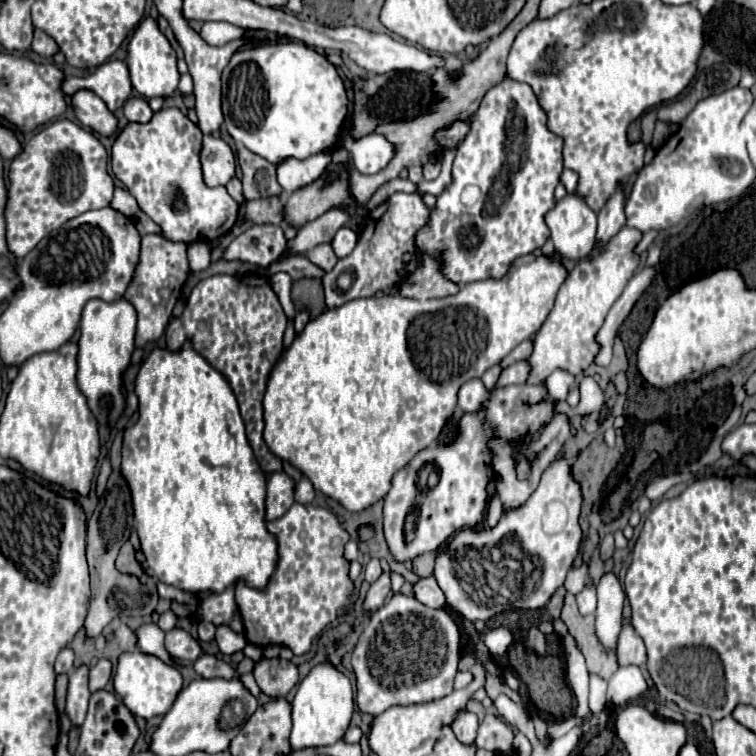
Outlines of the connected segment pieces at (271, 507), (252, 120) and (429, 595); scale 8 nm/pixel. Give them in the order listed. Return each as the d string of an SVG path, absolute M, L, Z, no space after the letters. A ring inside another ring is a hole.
M284 472L272 474L268 480L266 520L280 518L292 504L294 504L294 482Z
M302 42L258 44L238 50L222 72L222 112L224 126L230 136L244 144L250 152L266 158L272 164L282 164L288 158L306 160L312 154L332 152L338 148L338 132L348 114L348 94L336 68L326 56L310 50Z
M434 576L420 578L420 580L412 586L412 592L414 592L414 598L418 598L422 604L426 604L426 606L430 606L430 608L444 608L444 606L446 606L446 600L444 600L442 590L438 588Z

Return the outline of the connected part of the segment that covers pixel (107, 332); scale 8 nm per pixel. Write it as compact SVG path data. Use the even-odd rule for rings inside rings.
M94 298L82 310L78 340L78 386L86 396L90 410L102 424L112 426L124 410L120 384L122 372L130 364L130 356L134 350L136 320L136 308L126 298L120 298L116 302L104 302Z

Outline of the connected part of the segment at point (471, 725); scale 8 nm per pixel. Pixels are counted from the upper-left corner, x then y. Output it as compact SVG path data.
M466 708L460 710L452 722L452 730L460 742L474 744L476 730L478 730L478 716Z

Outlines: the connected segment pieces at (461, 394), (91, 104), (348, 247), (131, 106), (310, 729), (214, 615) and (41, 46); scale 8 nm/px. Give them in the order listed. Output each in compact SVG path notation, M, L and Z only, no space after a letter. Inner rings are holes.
M480 378L468 380L458 390L458 408L464 414L480 414L488 400L490 400L490 390L482 384Z
M78 90L72 96L72 108L76 118L86 126L104 136L112 136L116 128L114 114L106 108L106 104L90 90Z
M342 226L342 228L336 232L334 240L332 240L332 248L334 248L336 256L338 256L338 258L348 256L348 254L354 250L356 240L358 240L356 232L354 232L350 226Z
M132 96L126 100L124 104L124 116L132 122L146 122L152 116L152 110L148 106L148 102L140 96Z
M330 662L314 666L308 676L300 682L296 696L292 700L292 734L290 744L294 750L308 746L328 746L338 742L352 720L354 712L354 692L350 680L336 670Z
M228 586L224 592L220 594L210 594L206 600L200 602L198 608L198 616L202 620L208 620L212 624L228 624L230 628L234 628L238 634L244 632L242 620L236 614L236 602L234 602L234 586Z
M36 30L36 32L34 32L32 50L34 50L36 54L40 54L42 58L52 58L56 52L60 52L56 40L54 40L52 36L48 36L46 32L42 32L42 30Z

